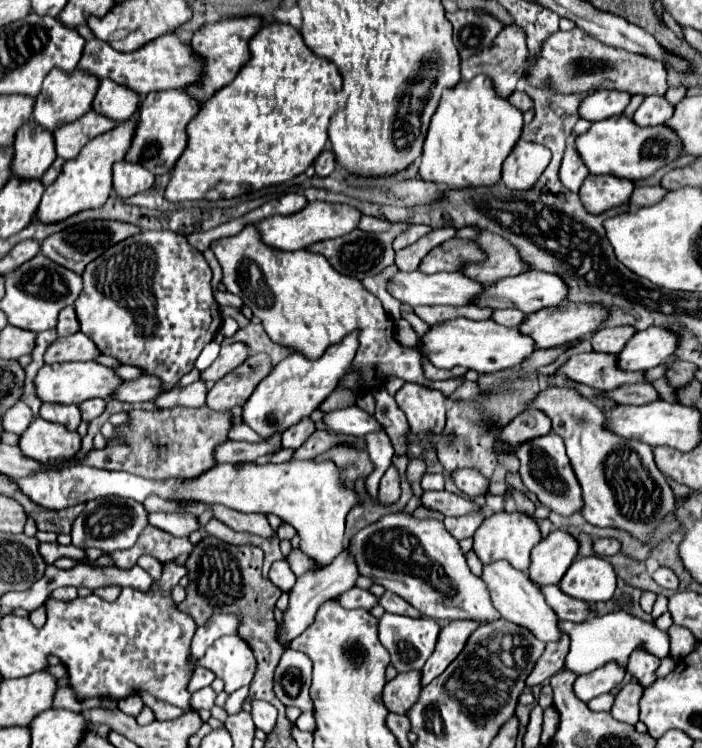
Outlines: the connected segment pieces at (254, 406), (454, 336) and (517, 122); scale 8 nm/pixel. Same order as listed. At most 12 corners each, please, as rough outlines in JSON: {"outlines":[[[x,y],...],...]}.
{"outlines":[[[349,334],[319,360],[293,352],[259,382],[243,422],[285,432],[337,388]],[[445,320],[419,338],[437,368],[517,368],[535,346],[493,320]],[[487,76],[445,90],[419,176],[493,186],[523,114]]]}

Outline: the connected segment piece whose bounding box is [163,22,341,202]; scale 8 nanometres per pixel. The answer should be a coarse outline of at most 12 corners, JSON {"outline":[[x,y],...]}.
{"outline":[[293,26],[189,122],[165,200],[229,200],[299,176],[341,74]]}

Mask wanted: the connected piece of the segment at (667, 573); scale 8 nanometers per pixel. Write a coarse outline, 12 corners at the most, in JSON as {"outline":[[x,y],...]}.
{"outline":[[661,566],[653,572],[659,586],[677,590],[679,580],[675,572]]}

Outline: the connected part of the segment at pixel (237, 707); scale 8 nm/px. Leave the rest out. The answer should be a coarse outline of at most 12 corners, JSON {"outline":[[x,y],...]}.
{"outline":[[249,687],[239,688],[225,700],[223,710],[233,716],[241,712]]}

